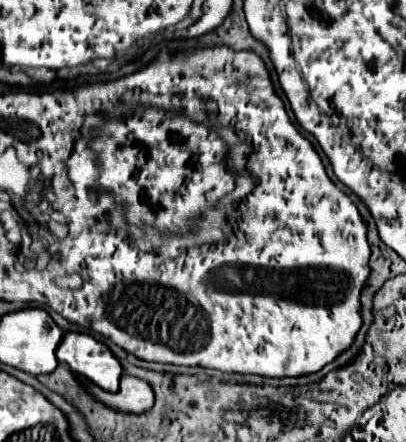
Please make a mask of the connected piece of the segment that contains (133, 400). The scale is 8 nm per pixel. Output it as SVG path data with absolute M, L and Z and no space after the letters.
M125 375L121 379L121 389L119 393L107 393L95 385L85 385L81 383L89 393L97 393L97 399L107 403L107 405L113 405L115 409L121 409L121 411L127 411L127 413L143 413L147 409L151 409L155 403L154 392L151 391L149 383L147 381L141 381L137 377L131 377L131 375Z

